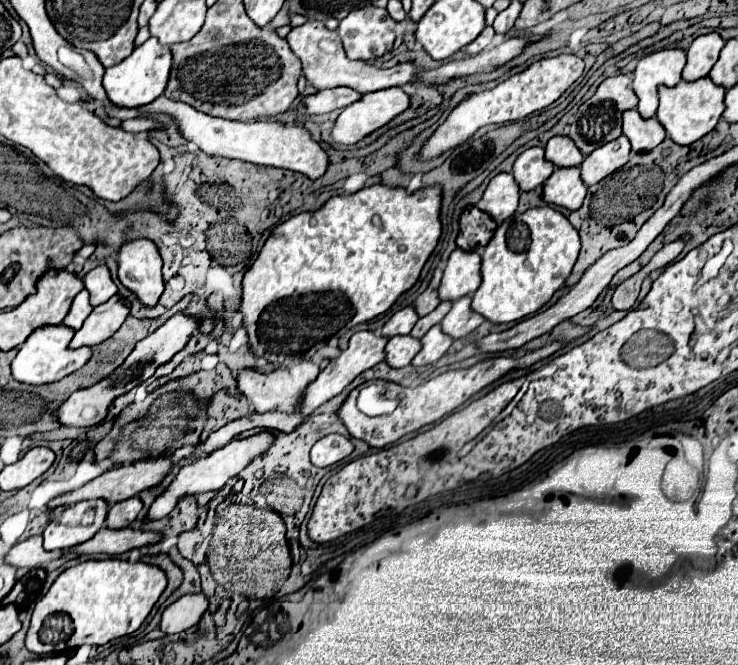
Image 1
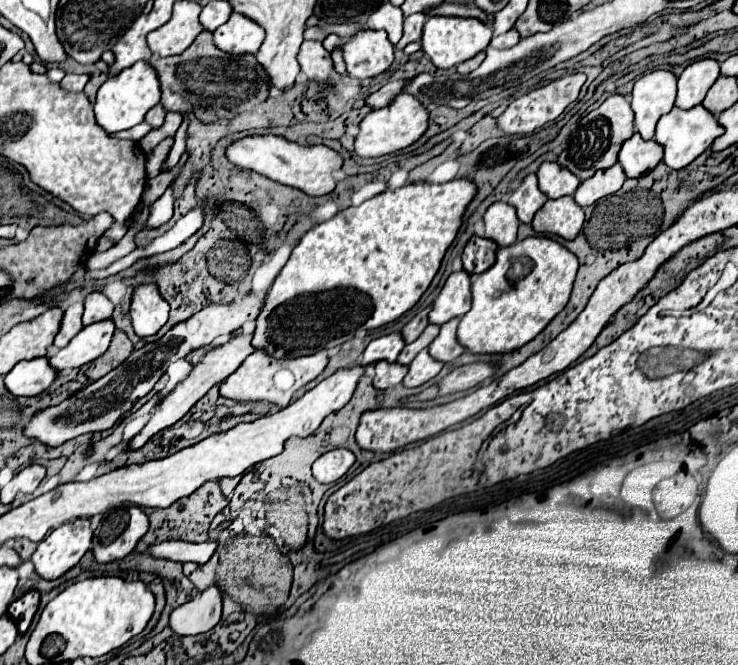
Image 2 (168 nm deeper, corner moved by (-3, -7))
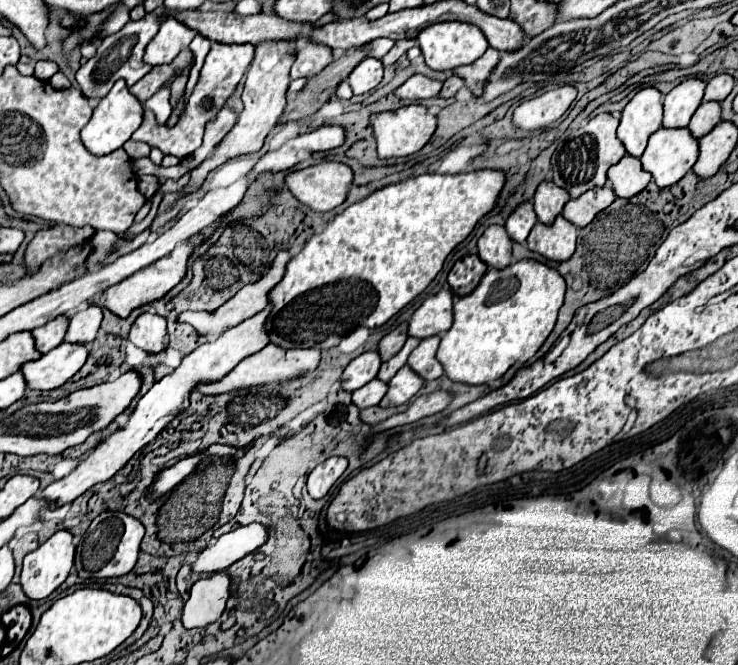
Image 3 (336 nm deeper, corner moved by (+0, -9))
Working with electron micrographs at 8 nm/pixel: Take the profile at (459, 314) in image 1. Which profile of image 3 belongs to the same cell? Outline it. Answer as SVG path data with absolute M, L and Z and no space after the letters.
M427 337L427 341L421 341L407 359L407 365L423 381L433 381L443 375L443 369L439 369L439 361L435 361L437 345L439 345L439 337Z

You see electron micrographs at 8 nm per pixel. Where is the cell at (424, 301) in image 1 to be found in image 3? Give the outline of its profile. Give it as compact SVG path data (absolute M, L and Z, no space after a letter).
M401 323L397 329L393 329L391 333L387 333L379 345L377 345L377 351L379 351L379 357L381 361L387 361L391 359L393 355L397 355L403 347L403 343L407 341L407 323Z

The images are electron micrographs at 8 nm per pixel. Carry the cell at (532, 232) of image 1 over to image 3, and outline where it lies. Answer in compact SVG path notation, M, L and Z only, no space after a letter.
M525 259L509 265L503 271L489 269L473 293L453 299L453 325L447 333L441 335L441 343L435 355L443 367L443 373L453 383L485 385L493 379L503 377L515 363L529 361L553 331L557 311L563 305L563 295L563 277L559 277L559 273L555 273L555 269L547 267L545 263Z

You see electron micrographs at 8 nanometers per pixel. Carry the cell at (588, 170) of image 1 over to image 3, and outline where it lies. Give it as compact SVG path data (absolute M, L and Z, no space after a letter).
M605 185L605 189L591 189L583 193L583 197L571 199L563 209L563 217L569 223L573 223L577 229L583 229L613 201L615 201L615 193L611 193L609 185Z

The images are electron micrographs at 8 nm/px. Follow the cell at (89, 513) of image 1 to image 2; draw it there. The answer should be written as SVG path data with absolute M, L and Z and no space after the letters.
M78 517L54 529L32 555L36 573L44 579L56 579L72 569L90 549L94 529L88 517Z

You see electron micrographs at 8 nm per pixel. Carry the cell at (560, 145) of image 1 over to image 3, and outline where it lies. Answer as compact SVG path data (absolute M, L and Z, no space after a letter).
M543 181L537 187L537 193L533 197L533 207L537 213L537 219L543 225L551 225L557 215L561 215L565 203L569 201L569 193L565 189L559 189L551 181Z

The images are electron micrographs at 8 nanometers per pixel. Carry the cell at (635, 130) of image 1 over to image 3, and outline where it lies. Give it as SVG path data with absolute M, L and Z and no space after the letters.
M623 157L617 165L613 165L607 171L607 181L617 197L631 199L647 187L651 177L647 177L647 173L643 173L639 159Z

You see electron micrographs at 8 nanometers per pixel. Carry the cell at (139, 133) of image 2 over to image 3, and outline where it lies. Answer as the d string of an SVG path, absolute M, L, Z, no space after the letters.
M211 45L211 51L205 59L205 65L199 73L199 81L197 81L193 93L189 95L187 107L185 107L183 115L179 117L179 121L173 127L159 125L155 119L155 113L149 109L143 109L143 123L133 133L131 139L143 141L149 147L157 147L157 149L161 149L163 155L173 155L177 159L189 157L195 149L201 147L205 125L217 117L217 113L225 105L225 101L233 95L241 77L249 69L251 59L253 59L253 47L251 45Z

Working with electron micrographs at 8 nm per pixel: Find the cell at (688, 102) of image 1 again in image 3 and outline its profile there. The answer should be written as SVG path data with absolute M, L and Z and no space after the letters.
M659 129L649 137L649 145L641 155L643 171L651 173L651 179L659 189L675 185L691 165L695 163L695 153L699 153L699 141L687 133L687 129Z

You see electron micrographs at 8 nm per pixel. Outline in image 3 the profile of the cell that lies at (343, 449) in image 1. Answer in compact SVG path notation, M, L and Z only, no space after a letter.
M329 457L323 463L319 463L313 473L307 477L307 491L313 499L323 499L327 491L333 487L333 483L343 475L347 469L345 457Z

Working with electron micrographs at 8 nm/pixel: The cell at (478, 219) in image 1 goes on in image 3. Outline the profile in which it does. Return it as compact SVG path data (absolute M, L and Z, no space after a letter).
M467 255L465 259L453 265L447 283L457 297L463 297L469 295L479 285L485 273L487 273L487 265L483 265L483 261L479 261L477 255Z

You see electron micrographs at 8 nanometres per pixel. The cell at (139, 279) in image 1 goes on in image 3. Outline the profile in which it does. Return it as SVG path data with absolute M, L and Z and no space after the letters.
M143 313L131 327L129 341L135 347L145 349L147 353L161 353L167 349L167 323L163 317L155 313Z

